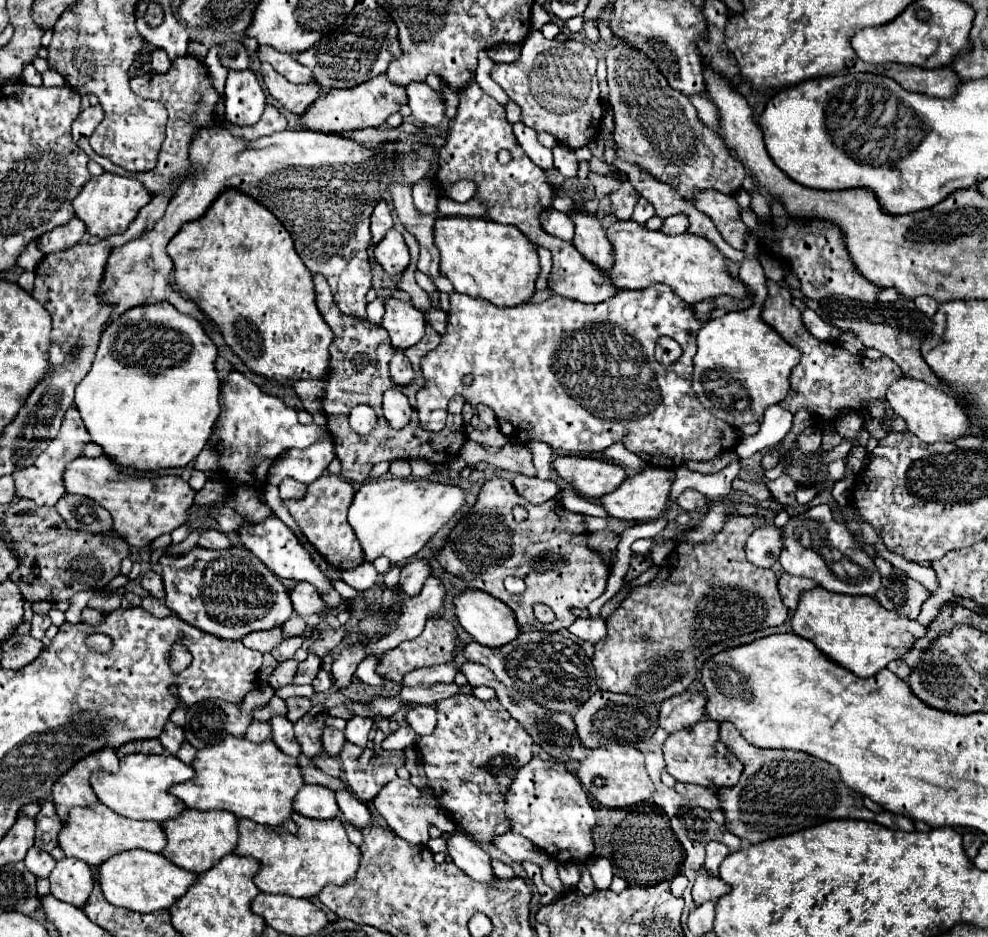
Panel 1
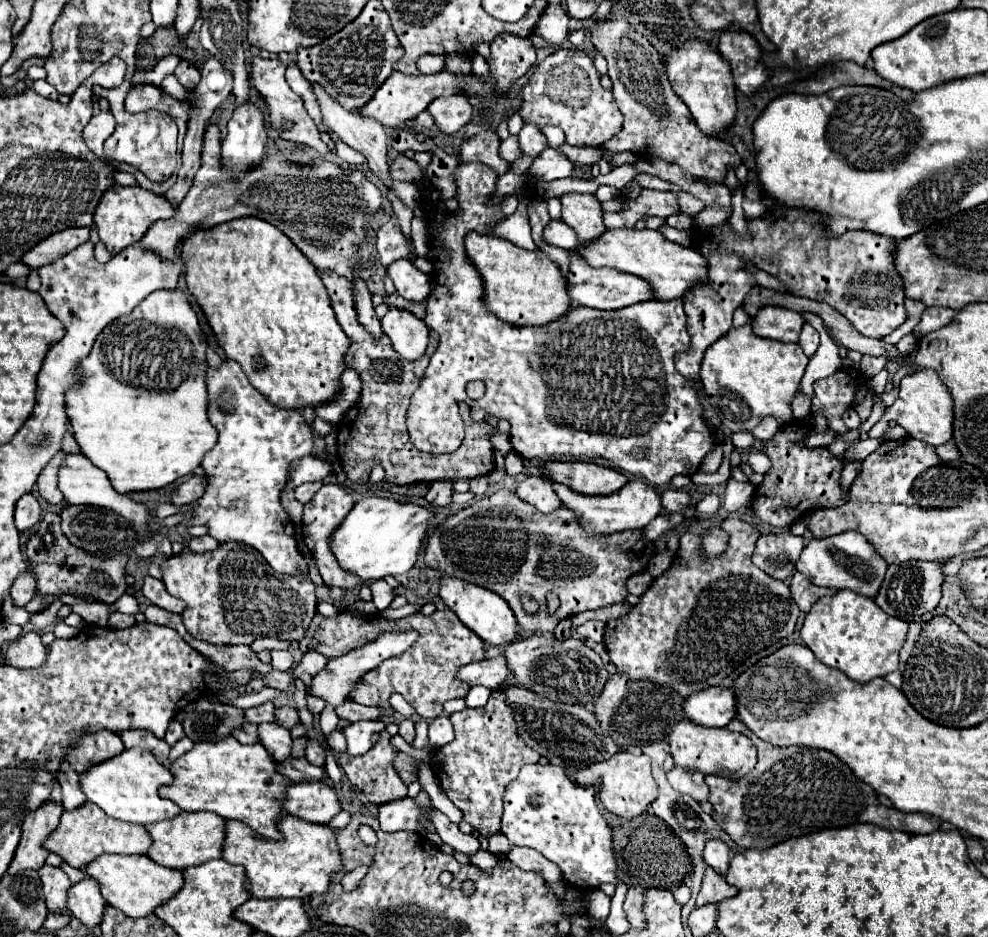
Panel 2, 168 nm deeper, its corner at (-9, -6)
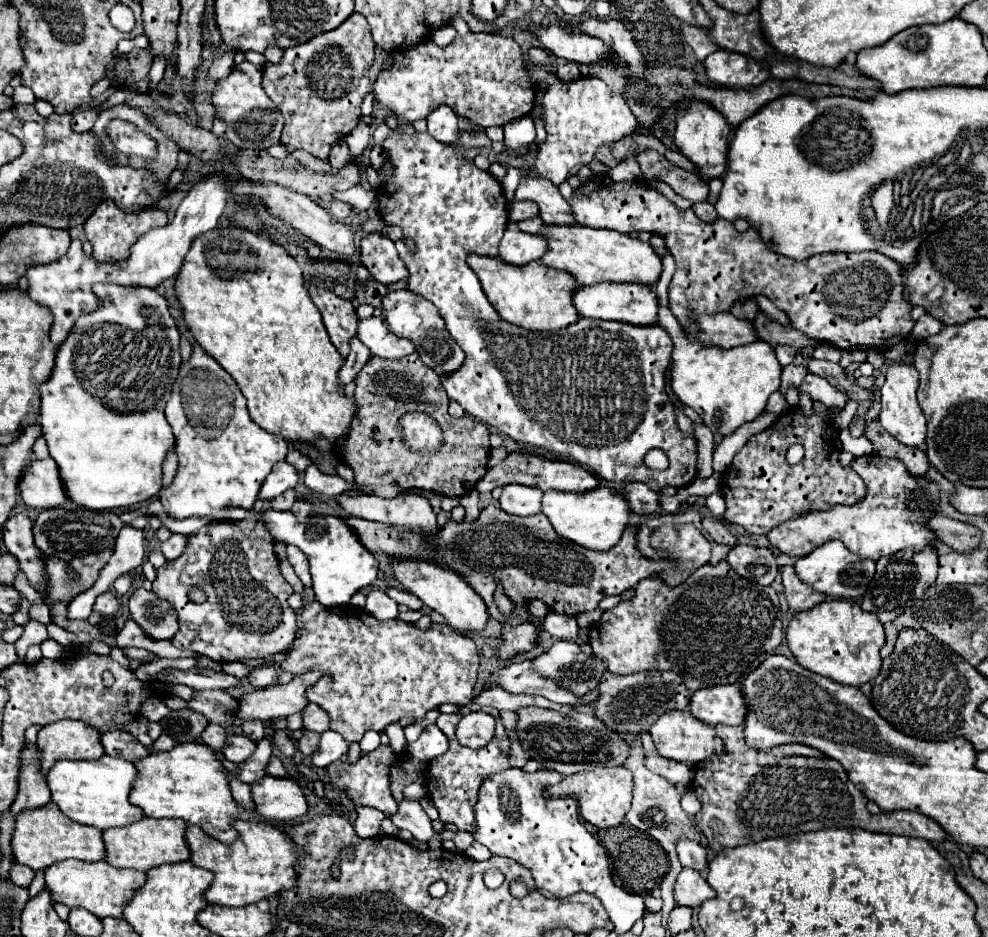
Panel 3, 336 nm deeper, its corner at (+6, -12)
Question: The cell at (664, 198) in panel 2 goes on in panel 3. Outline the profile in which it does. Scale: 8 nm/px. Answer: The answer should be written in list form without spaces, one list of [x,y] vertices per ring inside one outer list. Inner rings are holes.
[[[594,175],[590,181],[574,189],[570,207],[578,225],[598,227],[598,229],[614,229],[620,233],[648,231],[656,233],[664,239],[666,249],[674,257],[676,271],[672,275],[668,287],[670,311],[686,329],[690,341],[696,337],[696,325],[690,321],[690,313],[726,313],[738,299],[748,299],[756,295],[766,295],[780,311],[784,311],[790,319],[790,325],[804,333],[806,337],[834,345],[838,349],[878,349],[886,351],[892,345],[900,343],[912,331],[914,319],[910,317],[912,305],[904,301],[904,279],[902,265],[892,261],[890,257],[876,251],[862,253],[826,253],[814,255],[806,261],[792,261],[782,257],[760,239],[754,229],[746,233],[738,233],[734,225],[726,219],[718,219],[714,223],[704,223],[696,217],[692,209],[678,209],[670,199],[666,199],[658,189],[654,189],[646,181],[624,181],[616,183],[608,175]]]

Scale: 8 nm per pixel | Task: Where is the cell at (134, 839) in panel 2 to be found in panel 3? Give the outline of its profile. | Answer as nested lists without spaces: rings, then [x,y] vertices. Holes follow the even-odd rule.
[[[48,803],[32,811],[20,811],[20,815],[16,815],[12,833],[12,851],[16,861],[30,867],[32,871],[44,871],[52,863],[70,857],[80,861],[100,861],[104,859],[106,853],[100,829],[72,821],[54,803]]]

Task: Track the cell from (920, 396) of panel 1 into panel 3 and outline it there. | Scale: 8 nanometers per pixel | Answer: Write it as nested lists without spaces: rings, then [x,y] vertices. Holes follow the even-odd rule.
[[[894,363],[888,367],[886,381],[882,385],[882,411],[880,411],[880,425],[896,437],[904,445],[922,447],[926,439],[926,419],[924,413],[916,401],[916,389],[918,389],[918,371],[914,365],[908,363]]]

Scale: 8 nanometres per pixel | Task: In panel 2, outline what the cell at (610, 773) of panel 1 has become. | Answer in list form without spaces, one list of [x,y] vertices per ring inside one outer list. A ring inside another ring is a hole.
[[[619,751],[603,763],[593,763],[577,773],[577,783],[583,787],[597,787],[603,807],[617,817],[637,817],[657,799],[657,783],[651,777],[651,759],[647,755],[635,755],[631,751]]]

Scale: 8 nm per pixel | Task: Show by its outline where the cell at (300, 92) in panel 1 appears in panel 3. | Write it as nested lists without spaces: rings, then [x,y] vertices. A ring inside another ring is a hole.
[[[244,61],[242,65],[236,65],[224,81],[216,83],[210,97],[216,117],[226,121],[226,137],[238,149],[268,149],[270,145],[280,141],[282,115],[260,85],[260,79],[262,79],[260,69],[262,67],[252,65],[248,61]]]

